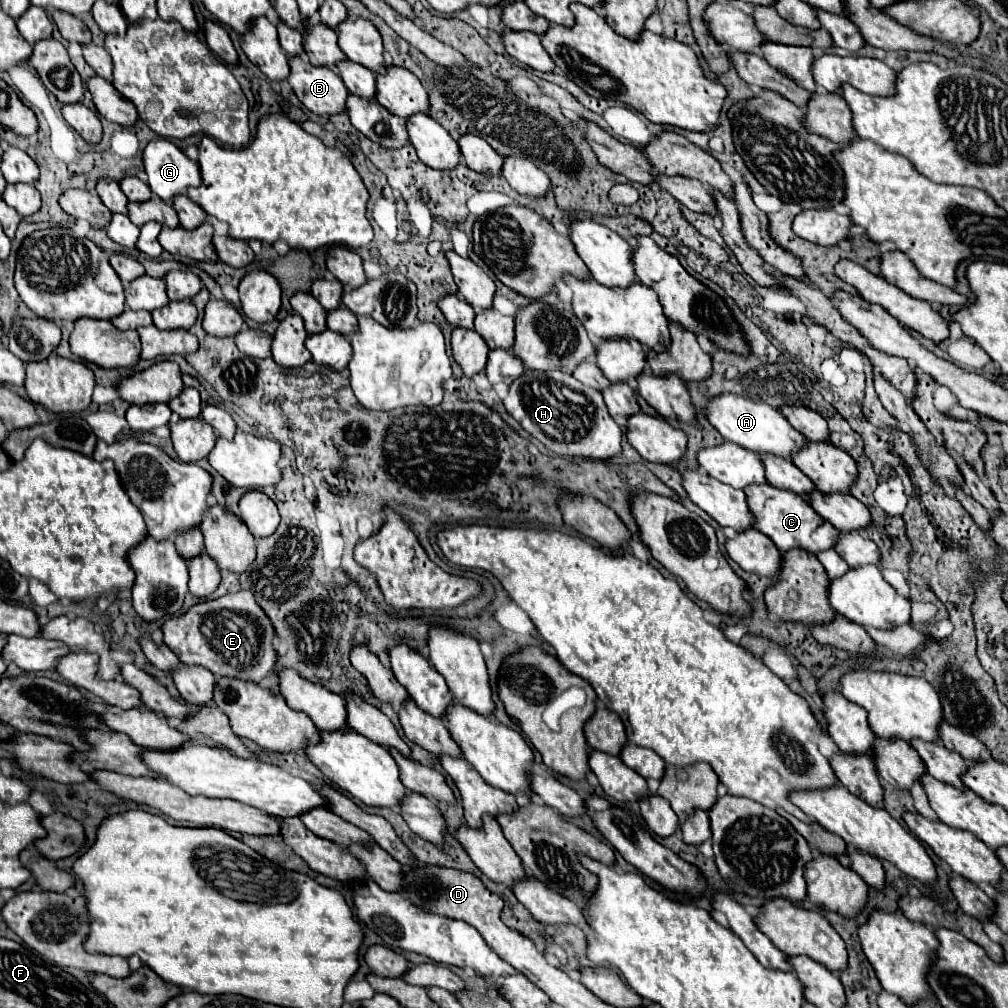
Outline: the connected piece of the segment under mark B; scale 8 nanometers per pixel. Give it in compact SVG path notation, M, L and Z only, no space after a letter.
M290 57L290 75L286 81L290 83L300 103L316 115L336 115L346 109L348 89L330 67L312 67L312 63L306 57Z

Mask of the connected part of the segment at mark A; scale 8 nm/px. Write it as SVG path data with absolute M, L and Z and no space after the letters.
M734 393L708 397L708 401L704 403L704 415L726 441L738 443L750 451L766 451L780 457L790 457L794 451L798 451L804 445L806 439L786 421L786 417L778 409L772 409L762 401L752 401Z

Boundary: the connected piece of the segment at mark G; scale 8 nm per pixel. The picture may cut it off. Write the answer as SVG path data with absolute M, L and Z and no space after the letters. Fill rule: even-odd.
M150 141L142 151L144 171L148 175L148 187L164 201L172 201L174 195L184 193L188 187L200 185L200 167L188 159L172 141Z

